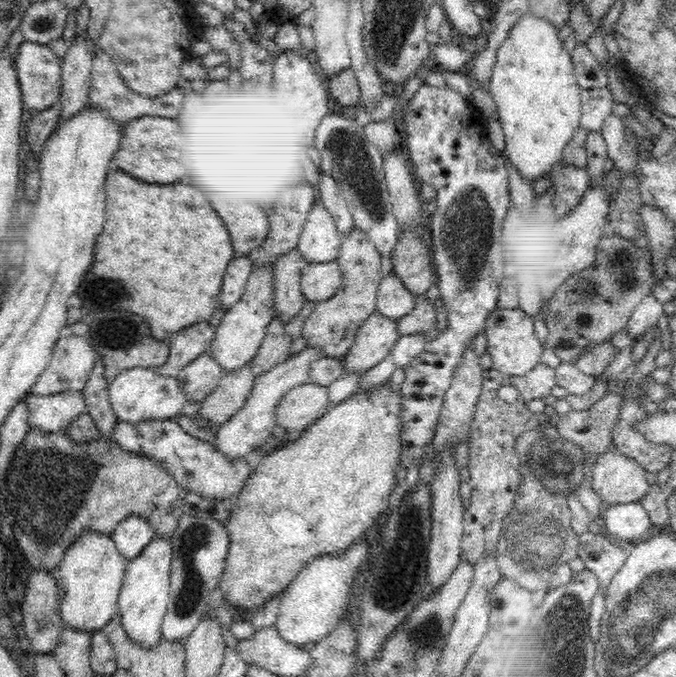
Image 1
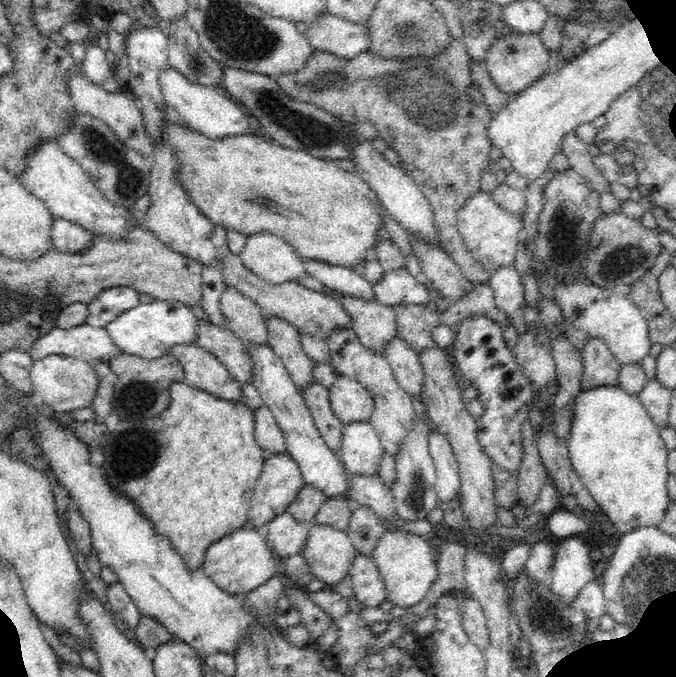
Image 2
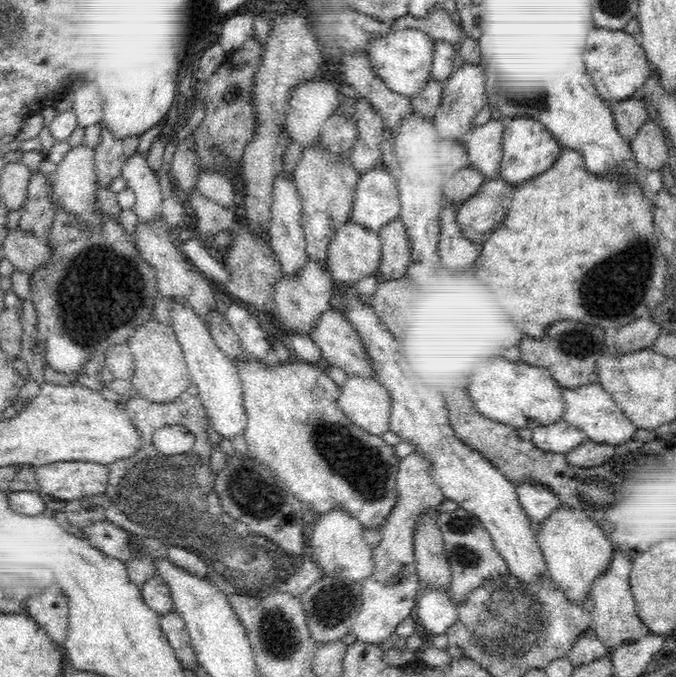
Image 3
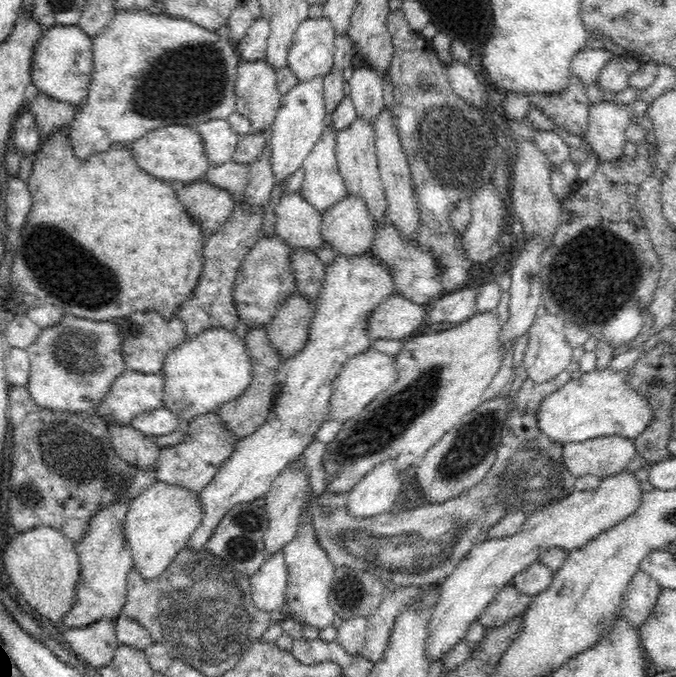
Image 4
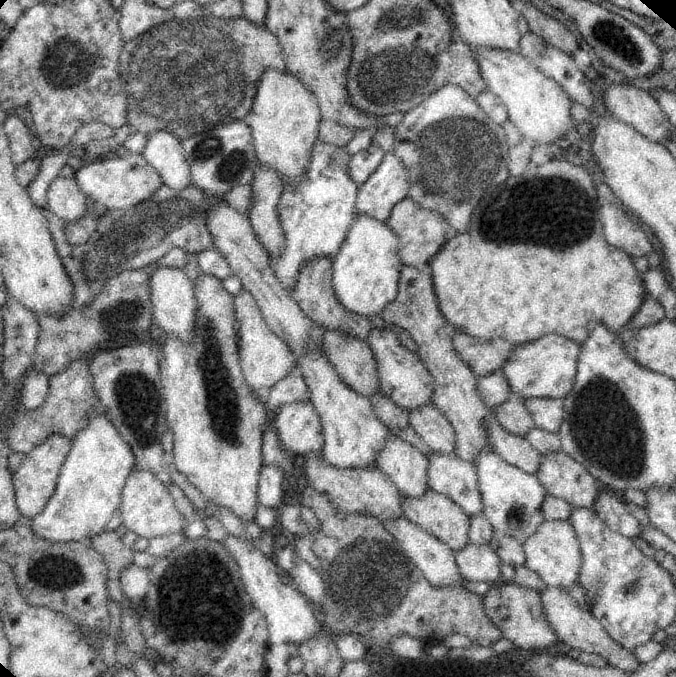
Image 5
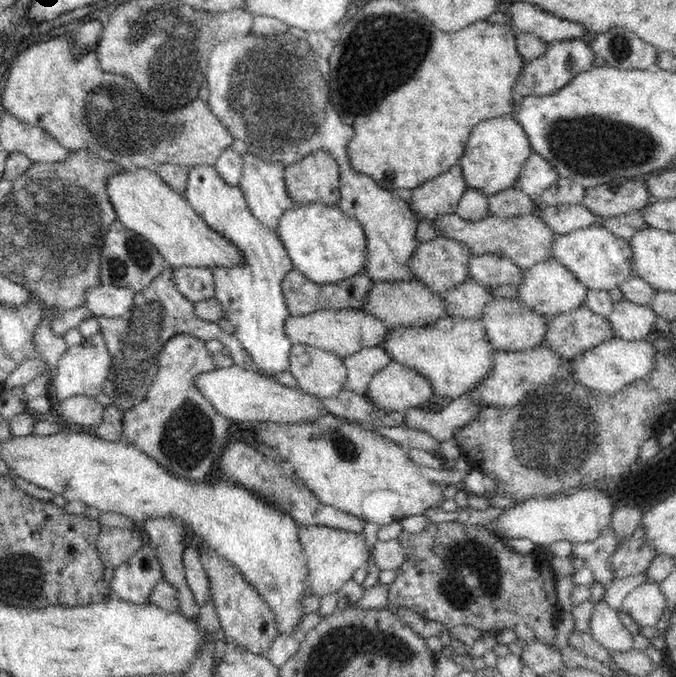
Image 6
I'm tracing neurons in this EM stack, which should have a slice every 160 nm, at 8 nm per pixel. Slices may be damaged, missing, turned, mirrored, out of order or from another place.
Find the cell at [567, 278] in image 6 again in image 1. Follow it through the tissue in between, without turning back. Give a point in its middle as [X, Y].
[320, 241]

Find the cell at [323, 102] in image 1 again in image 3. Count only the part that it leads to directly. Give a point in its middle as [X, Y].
[403, 56]

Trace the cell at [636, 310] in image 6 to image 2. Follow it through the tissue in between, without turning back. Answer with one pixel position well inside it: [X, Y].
[447, 485]

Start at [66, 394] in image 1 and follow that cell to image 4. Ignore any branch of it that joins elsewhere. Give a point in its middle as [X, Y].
[137, 392]

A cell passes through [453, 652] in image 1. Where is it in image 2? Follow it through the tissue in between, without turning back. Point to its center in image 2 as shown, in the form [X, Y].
[349, 39]

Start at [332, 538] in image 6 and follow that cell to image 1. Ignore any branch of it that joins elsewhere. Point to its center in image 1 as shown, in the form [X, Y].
[516, 350]

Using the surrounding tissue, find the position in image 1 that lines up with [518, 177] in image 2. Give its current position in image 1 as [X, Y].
[566, 379]

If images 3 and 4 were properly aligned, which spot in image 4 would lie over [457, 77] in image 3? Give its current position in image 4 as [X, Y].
[257, 84]

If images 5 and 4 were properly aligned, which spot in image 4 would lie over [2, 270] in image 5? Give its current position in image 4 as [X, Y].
[448, 619]

